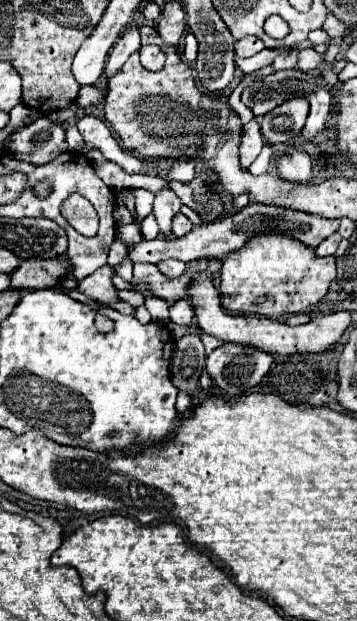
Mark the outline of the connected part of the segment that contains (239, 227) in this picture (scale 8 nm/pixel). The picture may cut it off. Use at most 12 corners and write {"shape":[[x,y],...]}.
{"shape":[[248,204],[182,238],[142,238],[134,262],[222,258],[250,238],[282,234],[316,248],[338,230],[280,206]]}

